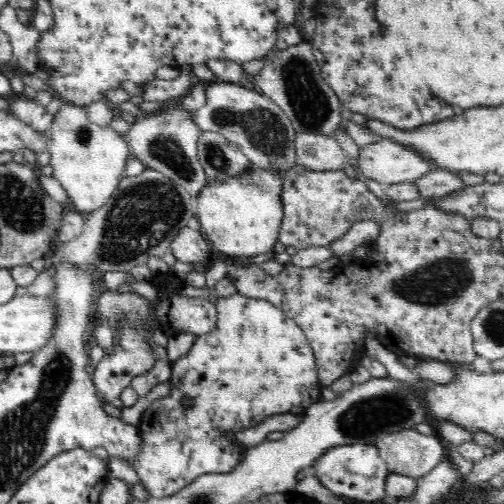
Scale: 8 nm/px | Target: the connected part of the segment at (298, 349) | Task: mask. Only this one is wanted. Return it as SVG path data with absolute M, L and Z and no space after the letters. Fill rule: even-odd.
M239 292L217 297L215 307L216 326L208 334L197 335L190 352L170 365L170 394L153 401L139 423L142 446L130 465L154 498L172 496L203 474L230 472L243 459L247 448L235 438L236 431L252 428L276 414L301 416L322 400L315 355L296 321L267 300L248 298ZM184 396L191 400L189 407L182 405Z

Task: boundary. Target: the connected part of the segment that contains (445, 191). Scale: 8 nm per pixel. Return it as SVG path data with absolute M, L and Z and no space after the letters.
M436 168L412 183L418 187L420 197L428 198L442 198L467 186L455 173Z

